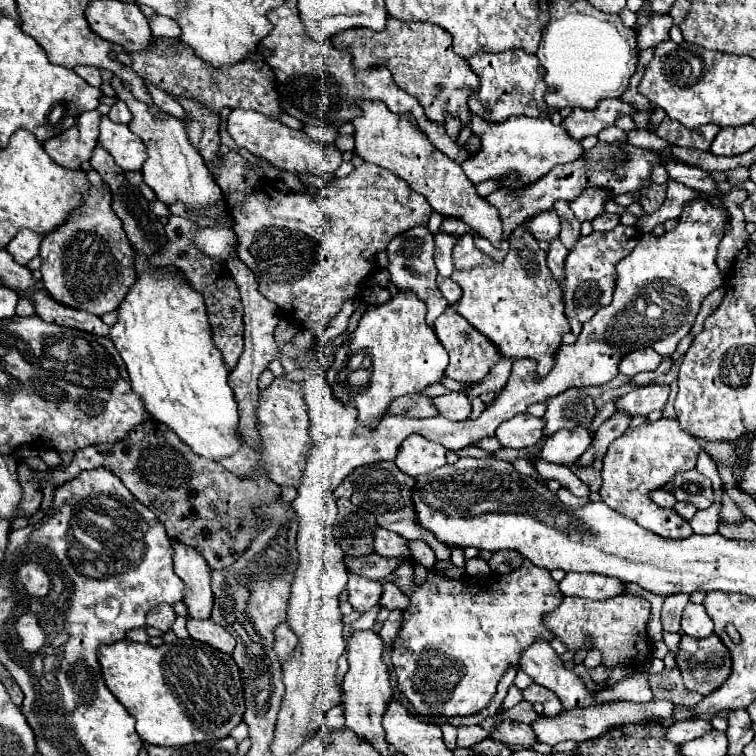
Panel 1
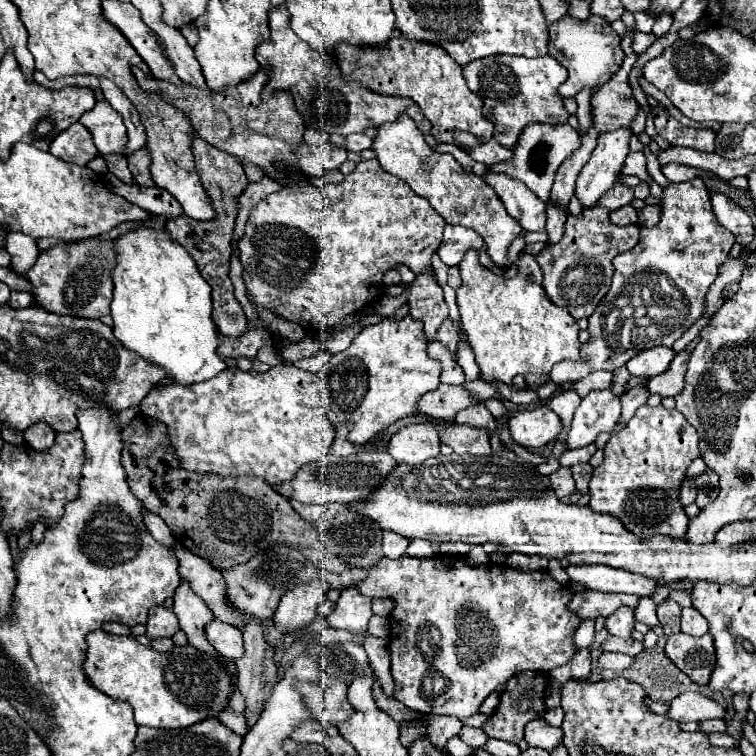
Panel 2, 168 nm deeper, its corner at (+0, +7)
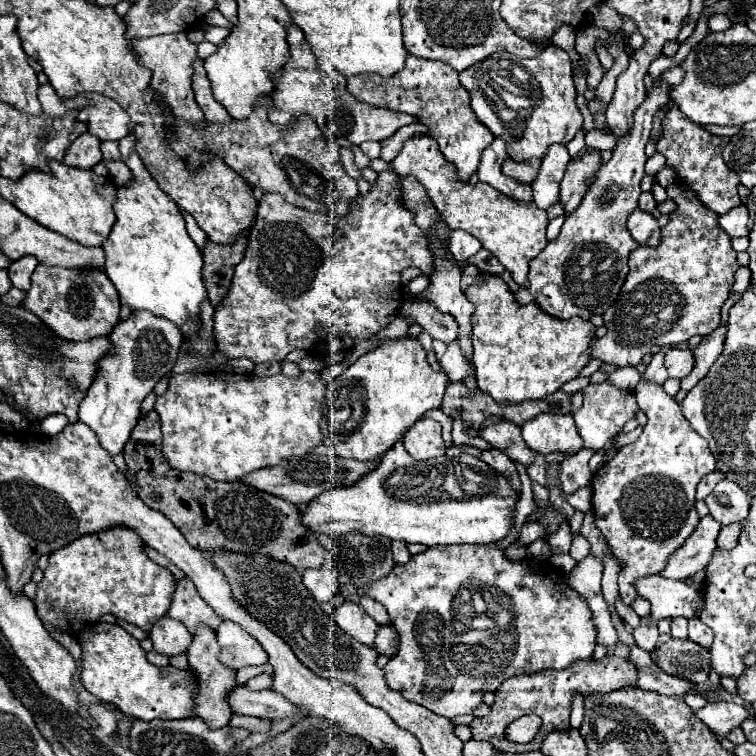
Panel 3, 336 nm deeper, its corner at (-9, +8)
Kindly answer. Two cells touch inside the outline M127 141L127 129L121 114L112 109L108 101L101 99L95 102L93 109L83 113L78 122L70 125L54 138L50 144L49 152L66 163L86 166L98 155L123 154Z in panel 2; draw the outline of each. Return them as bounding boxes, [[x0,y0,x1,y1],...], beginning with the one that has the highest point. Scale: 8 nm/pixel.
[[79,99,128,156],[49,122,100,165]]

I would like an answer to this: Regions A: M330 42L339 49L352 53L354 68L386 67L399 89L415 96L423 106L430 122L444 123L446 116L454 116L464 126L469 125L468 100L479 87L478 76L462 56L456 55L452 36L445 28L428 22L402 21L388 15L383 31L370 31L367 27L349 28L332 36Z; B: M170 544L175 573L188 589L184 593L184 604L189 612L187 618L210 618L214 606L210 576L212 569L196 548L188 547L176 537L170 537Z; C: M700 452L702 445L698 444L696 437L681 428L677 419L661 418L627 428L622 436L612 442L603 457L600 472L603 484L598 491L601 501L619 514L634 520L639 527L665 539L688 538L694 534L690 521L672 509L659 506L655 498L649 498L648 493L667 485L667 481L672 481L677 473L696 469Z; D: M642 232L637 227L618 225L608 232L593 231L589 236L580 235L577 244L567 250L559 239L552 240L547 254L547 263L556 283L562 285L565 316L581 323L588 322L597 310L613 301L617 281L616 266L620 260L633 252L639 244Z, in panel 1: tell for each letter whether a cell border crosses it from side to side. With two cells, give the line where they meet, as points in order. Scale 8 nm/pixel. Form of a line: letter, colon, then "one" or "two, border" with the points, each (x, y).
A: one
B: one
C: one
D: two, border (570, 250), (563, 263), (562, 284)

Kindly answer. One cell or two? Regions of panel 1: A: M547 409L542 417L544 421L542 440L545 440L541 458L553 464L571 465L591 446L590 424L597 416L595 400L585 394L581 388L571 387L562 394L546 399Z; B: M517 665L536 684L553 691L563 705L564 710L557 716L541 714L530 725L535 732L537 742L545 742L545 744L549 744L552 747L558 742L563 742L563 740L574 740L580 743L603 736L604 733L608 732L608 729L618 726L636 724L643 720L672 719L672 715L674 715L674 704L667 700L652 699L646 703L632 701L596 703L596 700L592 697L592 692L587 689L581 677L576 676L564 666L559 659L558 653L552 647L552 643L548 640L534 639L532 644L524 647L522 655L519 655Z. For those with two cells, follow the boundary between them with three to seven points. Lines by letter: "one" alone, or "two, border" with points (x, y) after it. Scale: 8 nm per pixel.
A: two, border (588, 426), (586, 424), (579, 424), (570, 429), (558, 429), (545, 440)
B: two, border (596, 703), (585, 707), (564, 709)

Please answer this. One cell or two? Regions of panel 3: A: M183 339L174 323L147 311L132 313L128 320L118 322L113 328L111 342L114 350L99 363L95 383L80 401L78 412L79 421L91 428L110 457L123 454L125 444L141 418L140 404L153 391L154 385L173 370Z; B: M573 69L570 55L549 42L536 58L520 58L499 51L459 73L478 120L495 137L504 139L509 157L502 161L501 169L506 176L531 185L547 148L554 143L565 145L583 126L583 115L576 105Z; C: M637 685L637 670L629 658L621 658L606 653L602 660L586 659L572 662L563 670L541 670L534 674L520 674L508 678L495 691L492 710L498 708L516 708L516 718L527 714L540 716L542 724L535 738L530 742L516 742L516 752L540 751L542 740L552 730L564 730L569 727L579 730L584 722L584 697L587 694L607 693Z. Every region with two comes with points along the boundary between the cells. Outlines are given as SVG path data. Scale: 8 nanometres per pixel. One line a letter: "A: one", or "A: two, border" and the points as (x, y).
A: one
B: two, border (509, 157), (516, 160), (530, 159), (532, 157), (540, 159)
C: two, border (584, 696), (580, 692), (576, 692), (572, 696), (568, 718), (570, 726)

